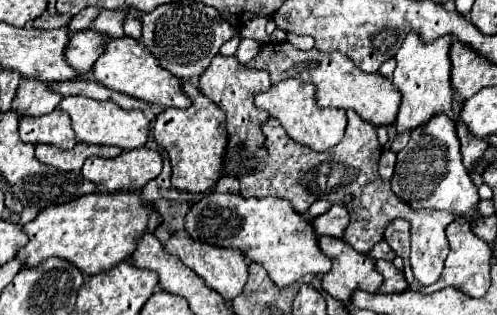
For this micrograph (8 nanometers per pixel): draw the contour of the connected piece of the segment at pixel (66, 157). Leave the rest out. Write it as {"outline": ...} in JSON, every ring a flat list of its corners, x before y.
{"outline":[[78,142,72,150,60,150,56,146,48,146,48,144,36,144,36,158,42,164,50,164,62,172,72,172,72,170,80,170,84,160,88,156,98,156,98,158,116,158,120,156,122,150,116,146,90,146,90,144,82,144]]}

